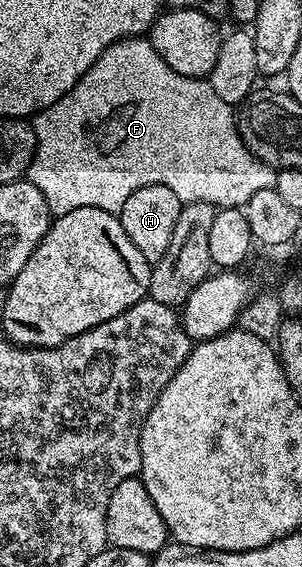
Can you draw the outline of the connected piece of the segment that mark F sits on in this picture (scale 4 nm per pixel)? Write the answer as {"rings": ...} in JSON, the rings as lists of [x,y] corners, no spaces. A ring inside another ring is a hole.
{"rings":[[[132,36],[124,38],[121,42],[114,42],[101,56],[97,56],[95,63],[86,70],[81,76],[81,80],[57,104],[49,104],[49,108],[40,110],[34,115],[33,125],[35,128],[35,155],[31,161],[31,167],[27,169],[25,178],[45,196],[45,204],[49,204],[52,215],[55,218],[65,216],[65,212],[73,212],[73,208],[101,208],[105,212],[118,215],[119,209],[137,192],[137,188],[145,188],[149,184],[165,184],[183,201],[189,202],[207,202],[216,208],[242,208],[247,205],[249,196],[254,196],[256,192],[261,192],[261,188],[275,189],[275,167],[267,166],[265,163],[256,159],[255,155],[247,151],[247,146],[243,142],[243,137],[239,135],[237,125],[237,114],[232,103],[221,100],[217,92],[213,92],[210,81],[202,78],[190,78],[181,76],[157,56],[157,52],[152,48],[150,41],[143,36]]]}

